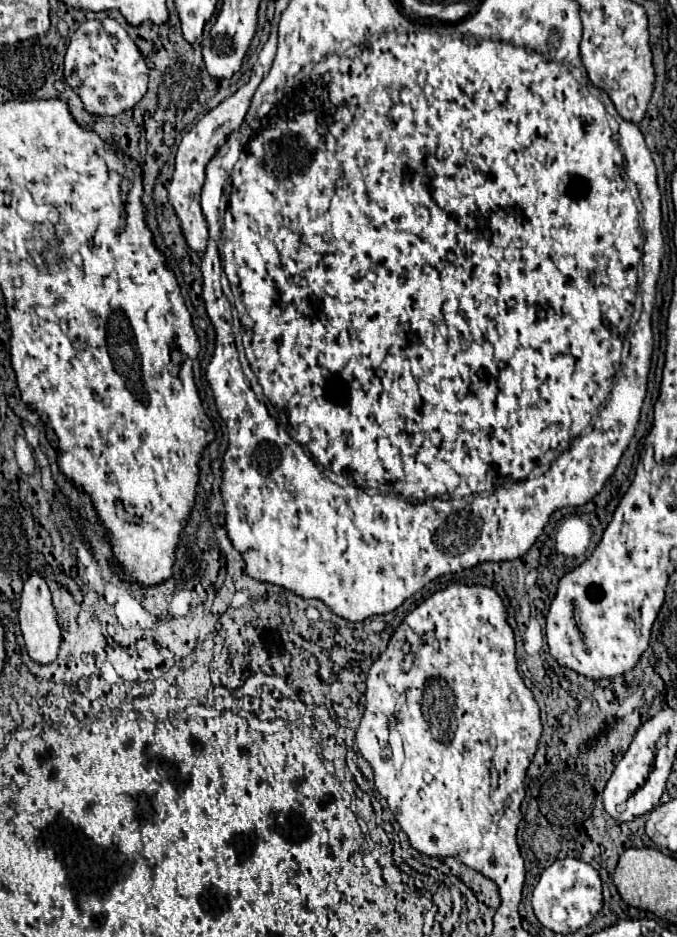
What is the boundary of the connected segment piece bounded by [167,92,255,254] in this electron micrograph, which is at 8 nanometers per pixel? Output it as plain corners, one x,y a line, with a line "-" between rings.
235,92
231,98
223,100
215,112
207,112
199,124
187,134
183,136
179,148
177,148
177,156
175,156
175,172
173,172
173,180
167,188
167,198
169,198
169,204
173,206
179,222
181,222
181,230
183,230
183,238
185,242
189,244
189,248
193,252
205,252
207,248
207,222
205,222
205,216
201,212
201,204
199,204
199,194
201,194
201,188
203,188
203,180
205,180
205,166
207,162
213,158
213,154
217,152
215,148
219,148
225,138
237,130
249,110
249,104
251,104
251,98
253,98
255,92

